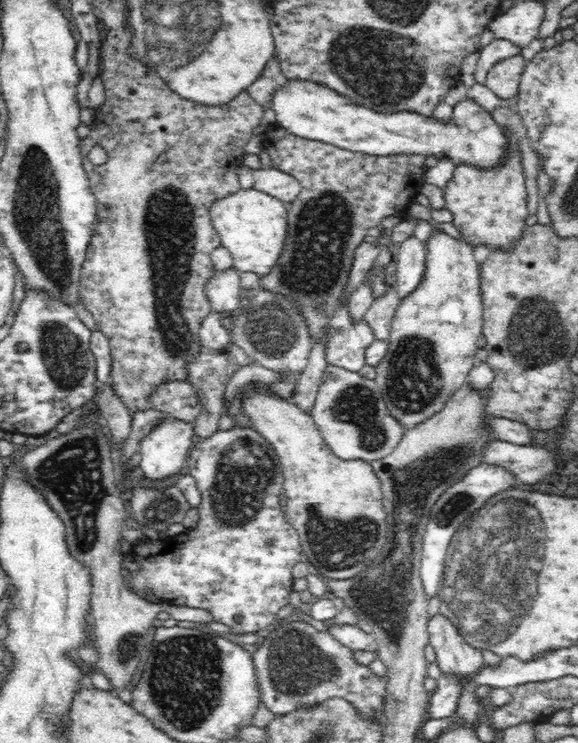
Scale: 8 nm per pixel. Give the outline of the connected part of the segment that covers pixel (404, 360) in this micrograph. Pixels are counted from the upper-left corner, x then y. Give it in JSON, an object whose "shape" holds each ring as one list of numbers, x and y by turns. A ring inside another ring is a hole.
{"shape":[[442,232,426,242,428,256,423,278,414,292,401,299,396,309,387,340,387,353,375,367,375,383,381,389,389,411,406,429,414,427,440,412,445,404,467,382,470,369,476,364,476,340,484,323,484,301,481,296,481,272,472,245]]}

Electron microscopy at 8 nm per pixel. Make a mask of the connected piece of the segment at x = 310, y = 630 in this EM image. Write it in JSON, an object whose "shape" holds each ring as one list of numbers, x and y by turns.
{"shape":[[302,620,300,621,284,621,277,623,274,627,274,630,258,642,258,646,255,646,251,649,253,653,253,663,256,671,256,680,258,681,258,694,259,702,263,702,270,712,273,712,275,716,284,715,286,713,292,712,295,709,303,708,306,705,315,705,320,701,326,700,331,697,344,697,346,700,352,702,354,707,364,715,365,718,370,718,370,721,376,722,376,712,382,711,383,708,383,696,386,693,386,681,382,677,378,677,374,672,371,672,368,668,368,665,360,665,354,662,354,651,349,649,344,645,334,643,334,640,331,640,325,633,321,633,312,627,309,623,306,623]]}

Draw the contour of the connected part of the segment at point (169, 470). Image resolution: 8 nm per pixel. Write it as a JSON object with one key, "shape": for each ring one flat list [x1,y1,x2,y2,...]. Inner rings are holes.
{"shape":[[166,420,156,430,152,430,142,442,140,442,140,470,148,481,164,480,181,472,188,458,188,450,192,450,192,440,196,428,186,420]]}

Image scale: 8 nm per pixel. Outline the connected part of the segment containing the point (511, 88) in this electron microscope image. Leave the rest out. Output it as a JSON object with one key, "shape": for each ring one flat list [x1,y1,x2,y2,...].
{"shape":[[506,57,491,65,485,77,485,85,502,100,510,100,519,94,519,84,526,66,524,57]]}

